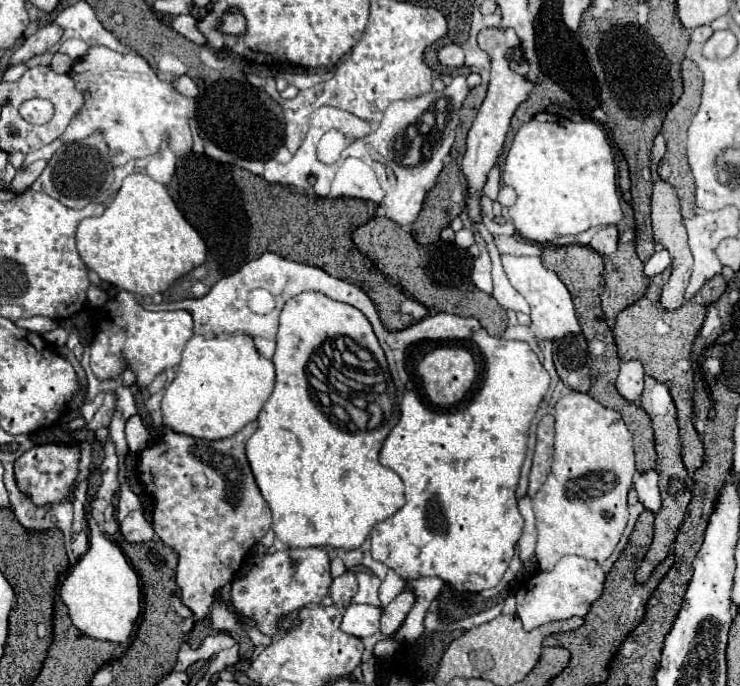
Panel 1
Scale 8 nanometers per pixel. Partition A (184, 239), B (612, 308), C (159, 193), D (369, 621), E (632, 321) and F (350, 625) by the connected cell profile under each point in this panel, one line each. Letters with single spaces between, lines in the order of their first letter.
A C
B
D F
E

